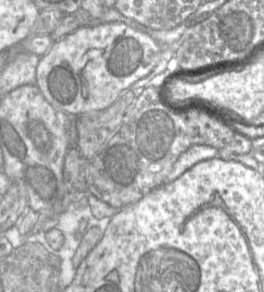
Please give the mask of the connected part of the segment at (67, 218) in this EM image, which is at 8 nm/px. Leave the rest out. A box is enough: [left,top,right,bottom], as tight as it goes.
[55,205,110,260]

